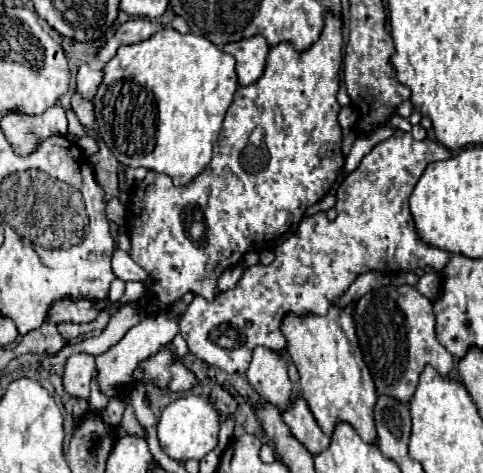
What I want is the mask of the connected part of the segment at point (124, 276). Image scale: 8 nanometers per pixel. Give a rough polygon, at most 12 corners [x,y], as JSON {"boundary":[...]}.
{"boundary":[[123,250],[113,254],[113,274],[121,280],[147,280]]}

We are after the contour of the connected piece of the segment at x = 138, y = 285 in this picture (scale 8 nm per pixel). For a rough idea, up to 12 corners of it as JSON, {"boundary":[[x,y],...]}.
{"boundary":[[127,281],[123,304],[135,302],[145,294],[141,281]]}

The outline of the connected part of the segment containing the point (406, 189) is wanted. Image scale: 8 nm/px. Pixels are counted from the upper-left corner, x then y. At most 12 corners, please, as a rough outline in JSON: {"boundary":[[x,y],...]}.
{"boundary":[[395,130],[269,266],[195,296],[189,352],[245,374],[287,314],[325,316],[359,274],[441,272],[409,196],[441,142]]}

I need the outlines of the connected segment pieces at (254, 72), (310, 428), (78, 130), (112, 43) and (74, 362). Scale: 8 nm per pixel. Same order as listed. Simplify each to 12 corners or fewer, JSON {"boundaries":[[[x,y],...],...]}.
{"boundaries":[[[263,36],[225,44],[237,60],[241,86],[265,70],[269,44]],[[301,396],[283,412],[291,436],[311,456],[327,450],[321,432]],[[73,110],[67,111],[68,133],[78,138],[86,134]],[[131,18],[97,54],[109,62],[119,46],[151,38],[163,26],[147,18]],[[75,354],[63,370],[69,396],[89,400],[95,358]]]}

